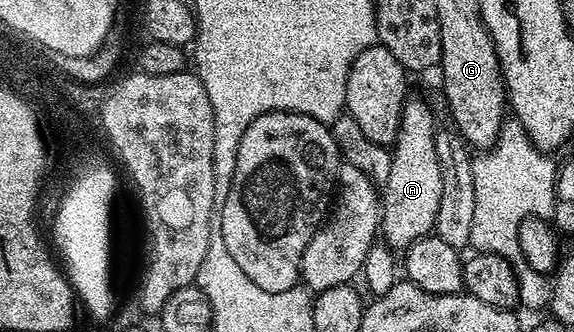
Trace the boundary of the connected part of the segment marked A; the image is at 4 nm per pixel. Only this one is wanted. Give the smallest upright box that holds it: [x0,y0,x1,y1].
[381,98,441,249]

